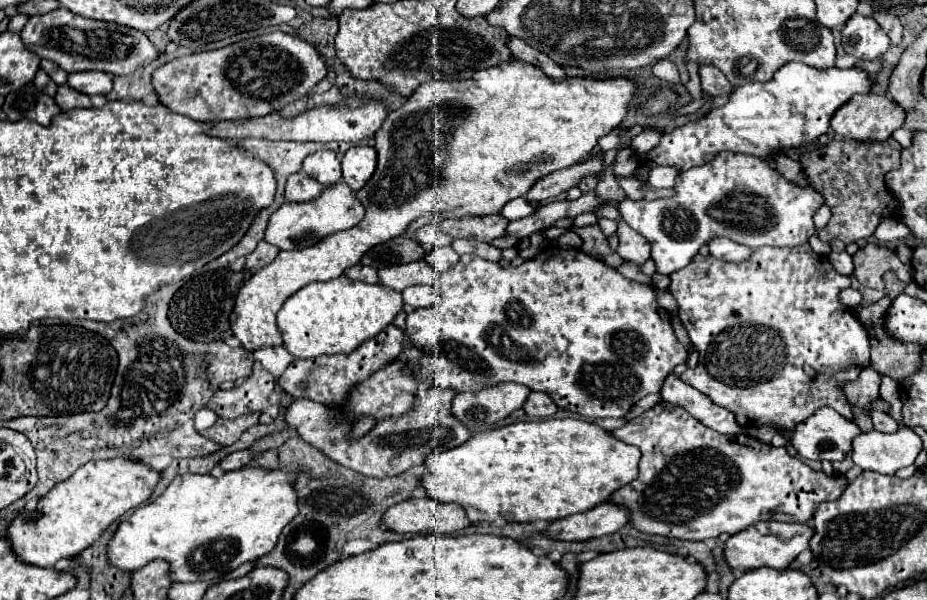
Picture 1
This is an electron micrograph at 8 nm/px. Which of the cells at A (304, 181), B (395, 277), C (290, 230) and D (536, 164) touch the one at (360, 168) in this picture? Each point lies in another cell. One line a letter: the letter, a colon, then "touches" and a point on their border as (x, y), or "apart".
A: apart
B: apart
C: touches (348, 186)
D: touches (373, 171)

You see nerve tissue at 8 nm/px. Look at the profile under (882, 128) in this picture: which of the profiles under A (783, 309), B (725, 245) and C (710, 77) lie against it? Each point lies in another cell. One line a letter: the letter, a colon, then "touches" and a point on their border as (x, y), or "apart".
A: apart
B: apart
C: apart

